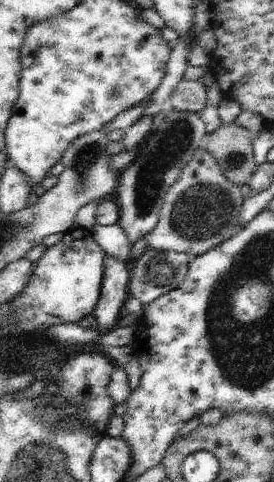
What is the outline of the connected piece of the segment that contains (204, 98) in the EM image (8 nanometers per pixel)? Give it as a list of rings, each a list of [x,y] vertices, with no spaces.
[[[182,80],[168,105],[184,113],[204,113],[210,107],[210,91],[200,80]]]

